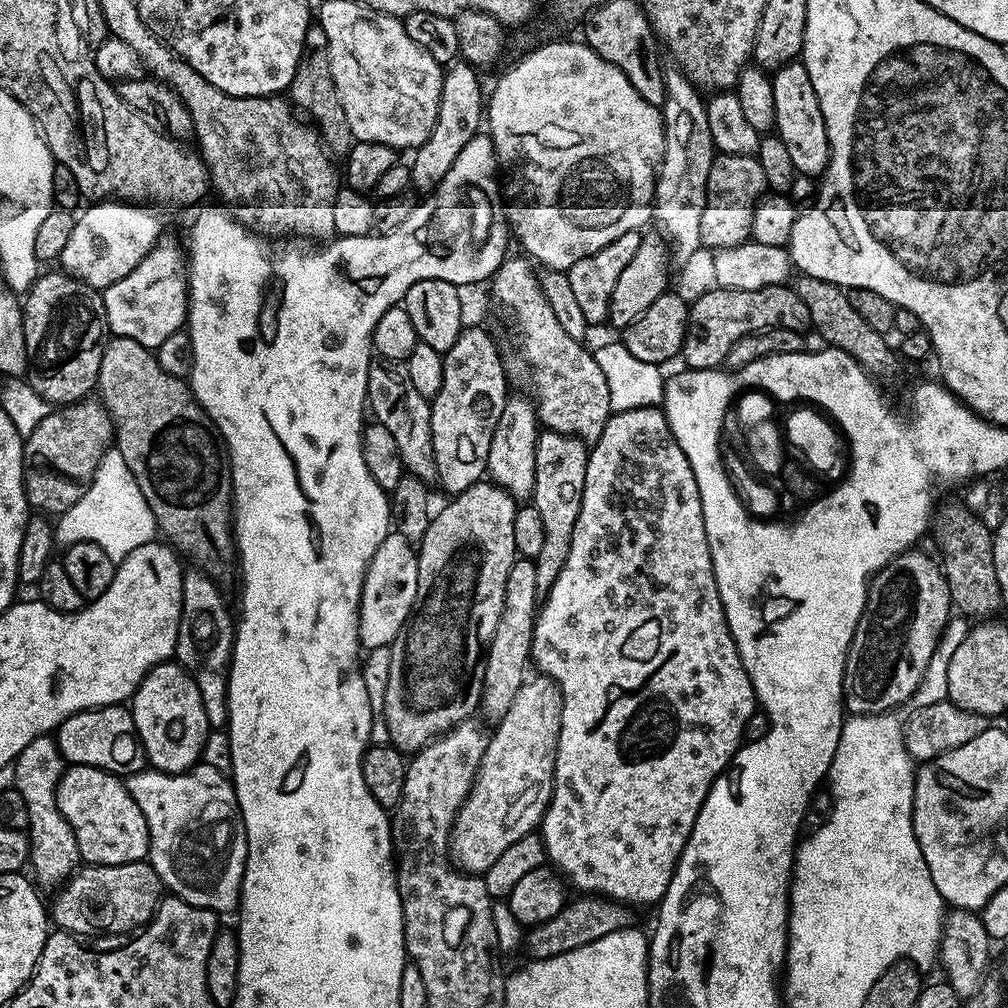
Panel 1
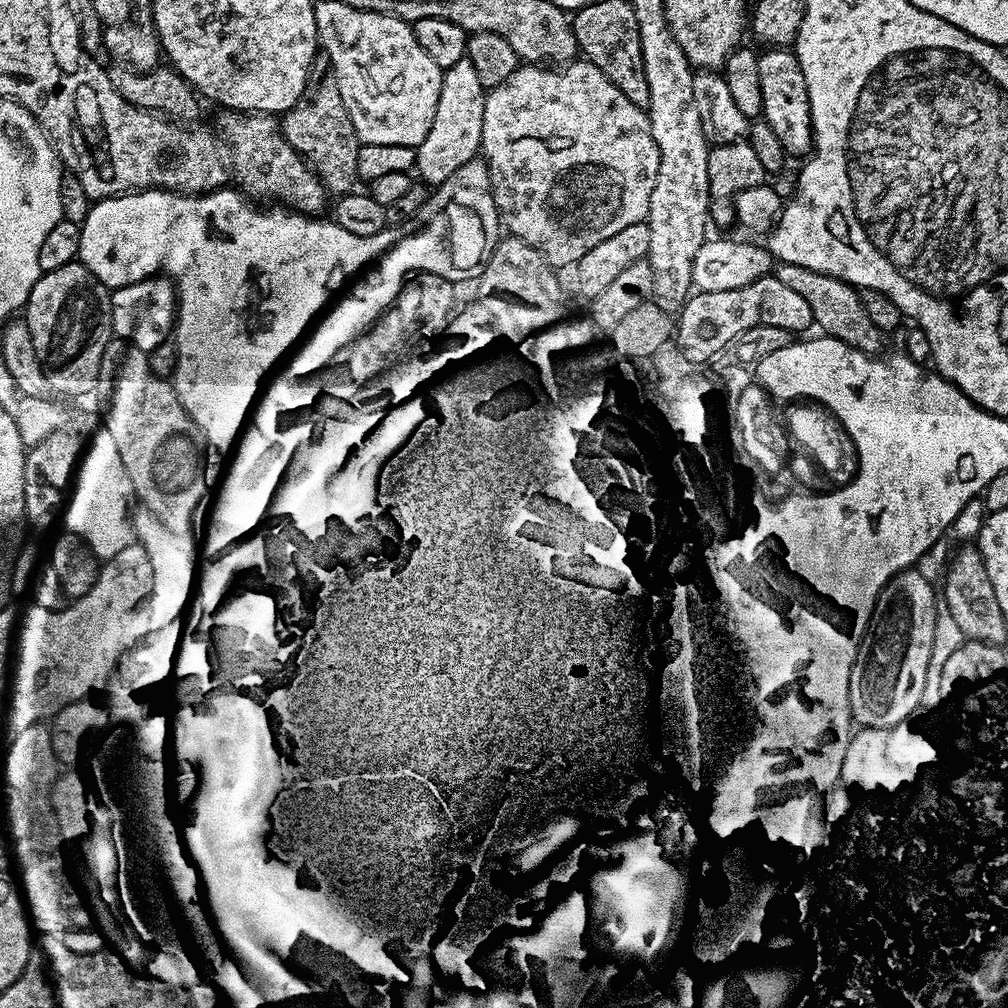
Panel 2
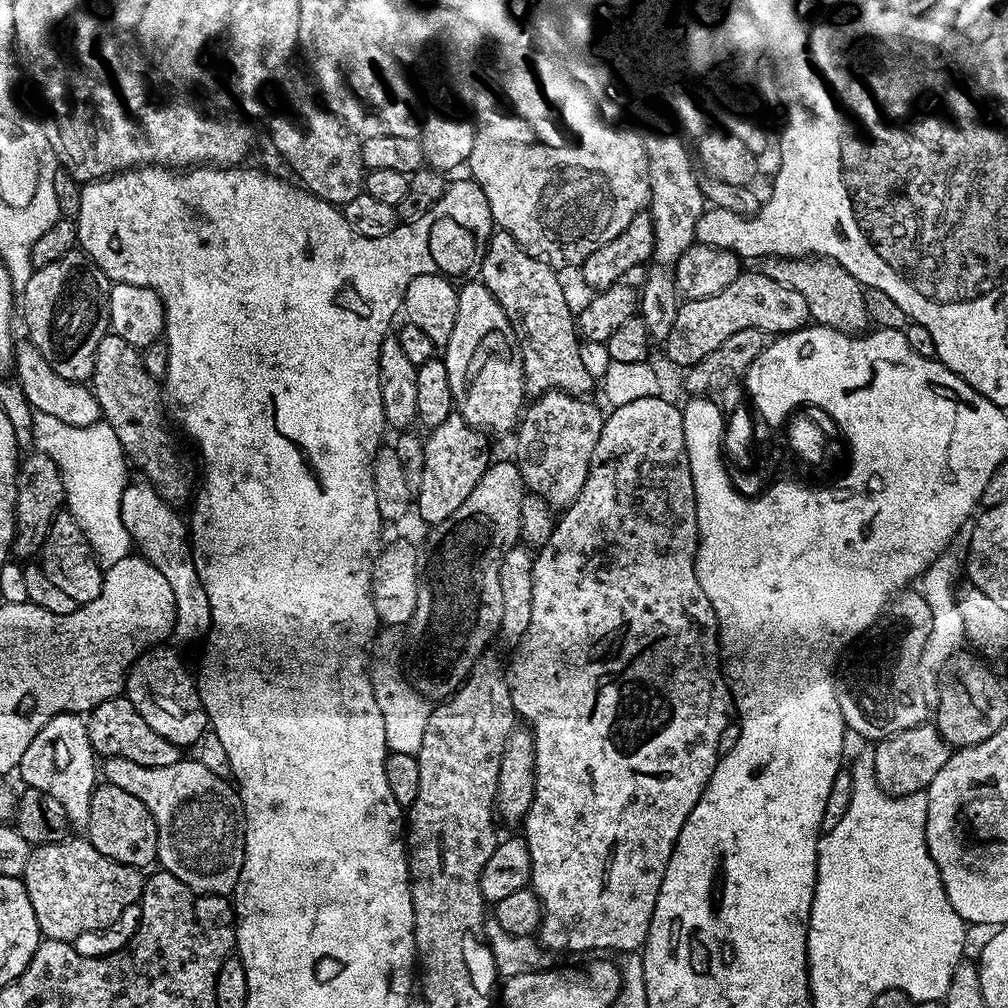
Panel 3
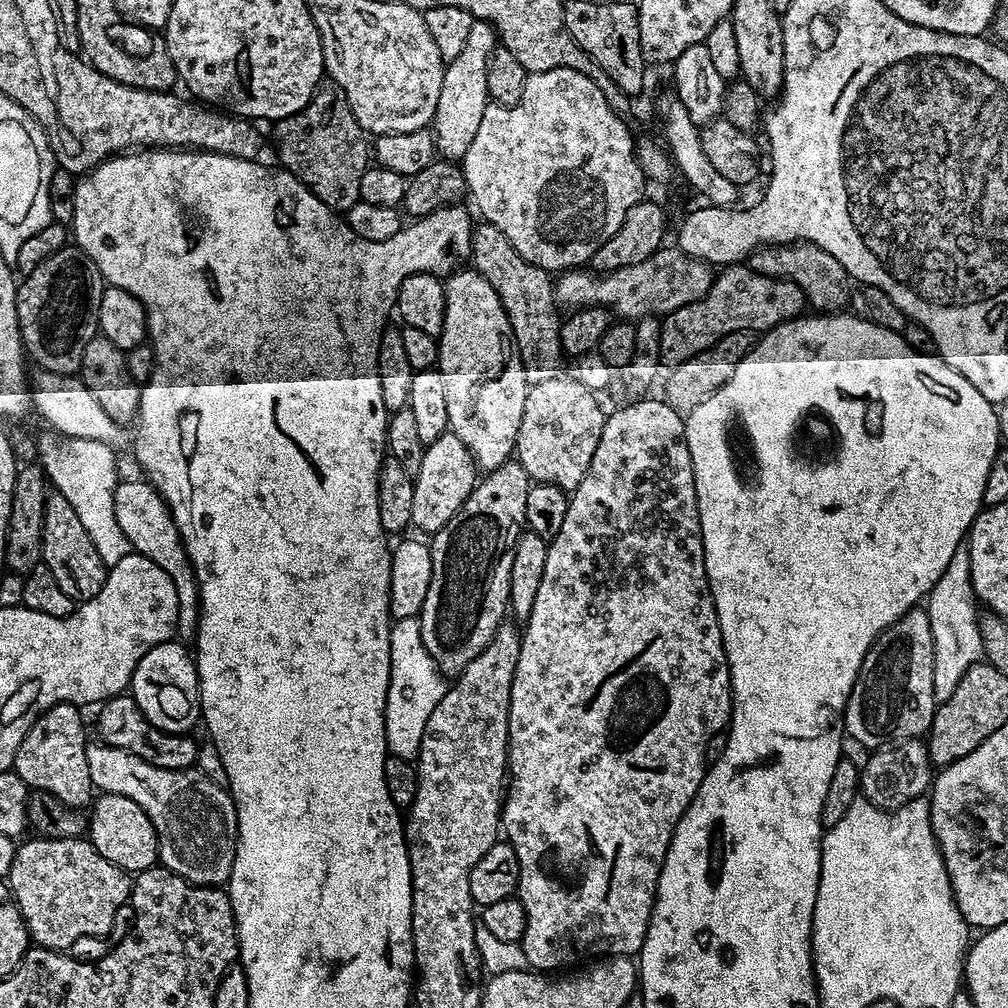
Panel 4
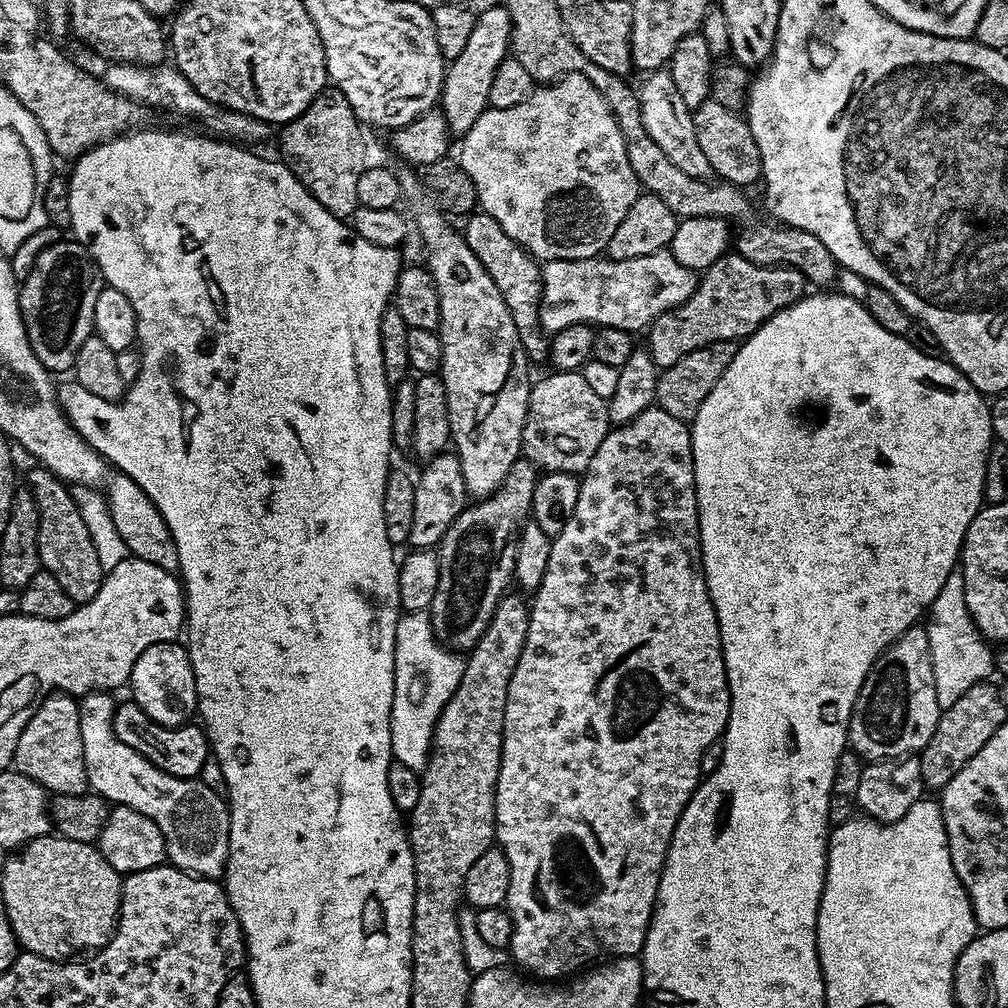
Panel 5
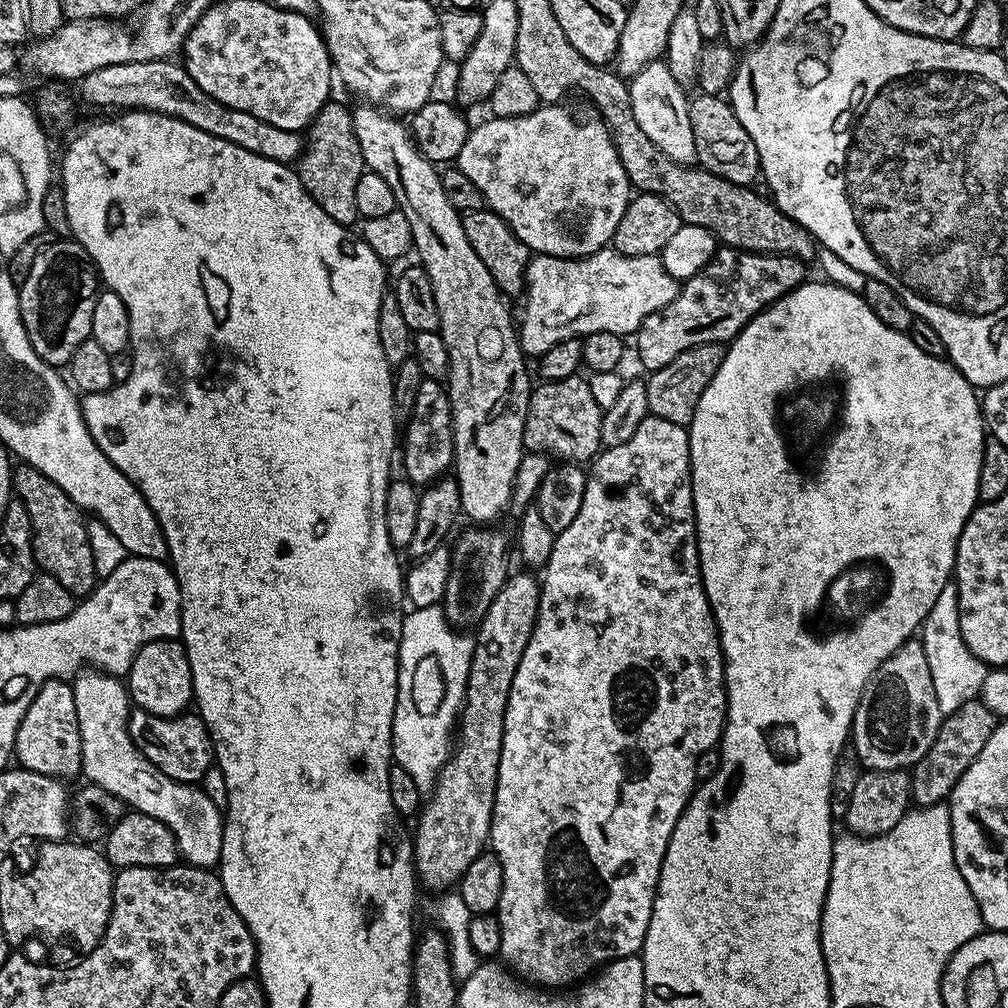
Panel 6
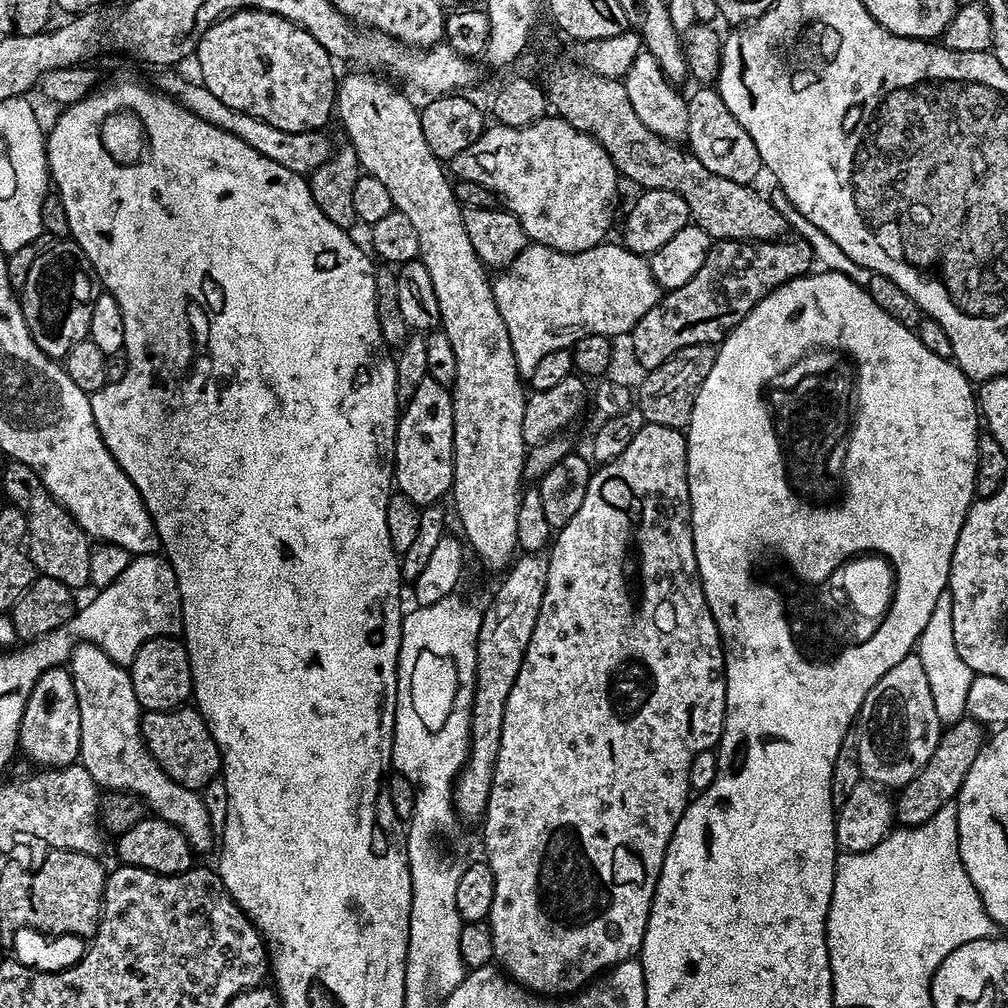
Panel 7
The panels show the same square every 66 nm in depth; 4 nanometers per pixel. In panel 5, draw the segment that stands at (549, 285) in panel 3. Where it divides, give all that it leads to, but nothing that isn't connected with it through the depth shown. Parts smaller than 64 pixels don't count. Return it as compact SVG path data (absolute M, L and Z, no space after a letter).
M473 211L463 224L462 235L466 246L474 250L474 258L478 258L486 274L494 278L494 286L498 286L498 294L502 294L502 302L506 302L510 318L514 318L514 326L520 335L524 353L528 355L529 361L547 361L548 340L540 326L540 291L544 285L540 280L541 265L521 244L514 242L514 238L510 238L510 234L506 234L506 230L502 230L502 226L498 226L498 222L490 218L490 214Z

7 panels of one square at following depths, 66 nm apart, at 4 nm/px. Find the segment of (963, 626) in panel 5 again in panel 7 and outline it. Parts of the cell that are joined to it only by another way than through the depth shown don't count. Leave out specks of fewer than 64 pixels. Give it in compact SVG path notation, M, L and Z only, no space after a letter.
M942 595L938 598L938 602L934 602L934 610L930 613L930 622L926 622L926 630L922 630L920 635L918 655L926 678L930 681L930 692L934 696L934 706L941 725L947 726L963 719L966 695L969 694L969 686L974 674L962 662L962 658L958 658L958 646L954 646L951 596Z

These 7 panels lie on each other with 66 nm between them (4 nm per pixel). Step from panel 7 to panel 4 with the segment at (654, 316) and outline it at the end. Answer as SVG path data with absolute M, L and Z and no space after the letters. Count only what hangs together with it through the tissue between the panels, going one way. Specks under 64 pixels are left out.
M743 263L734 264L723 269L724 272L715 277L710 290L698 302L690 302L678 310L667 313L661 323L661 361L665 365L675 366L702 354L714 342L718 342L731 332L747 332L749 334L763 334L771 332L779 324L787 320L795 320L806 312L806 301L802 290L792 280L779 280L777 276L758 274L750 270Z

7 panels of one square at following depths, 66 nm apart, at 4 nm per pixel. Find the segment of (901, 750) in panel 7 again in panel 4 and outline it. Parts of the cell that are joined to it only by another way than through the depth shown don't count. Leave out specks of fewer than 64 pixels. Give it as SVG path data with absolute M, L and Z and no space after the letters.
M920 606L909 607L898 622L889 626L879 638L868 645L868 653L851 692L848 705L844 707L844 726L849 737L853 736L868 750L879 750L889 744L900 744L904 740L923 737L932 727L937 710L934 698L934 634L927 611Z

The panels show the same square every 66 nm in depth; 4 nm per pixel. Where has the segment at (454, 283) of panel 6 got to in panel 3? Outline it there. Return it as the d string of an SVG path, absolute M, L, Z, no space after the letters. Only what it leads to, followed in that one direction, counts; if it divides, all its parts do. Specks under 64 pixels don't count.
M483 282L459 285L456 293L458 312L454 318L454 330L450 330L450 338L442 348L442 359L446 366L446 374L450 378L450 394L455 415L460 416L471 428L489 437L504 436L517 427L525 407L526 385L524 383L524 367L520 361L520 349L516 346L516 337L512 335L512 327L494 294Z

